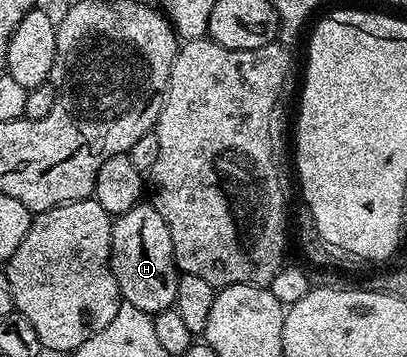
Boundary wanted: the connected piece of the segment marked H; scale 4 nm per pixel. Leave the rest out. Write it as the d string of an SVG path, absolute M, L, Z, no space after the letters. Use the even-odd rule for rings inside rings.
M143 201L117 216L110 228L110 268L116 277L118 294L136 309L144 309L151 317L171 310L176 301L176 285L180 274L174 264L172 237L164 217L149 202Z

